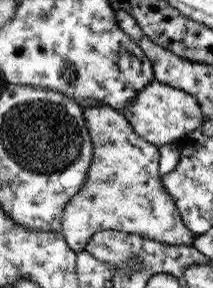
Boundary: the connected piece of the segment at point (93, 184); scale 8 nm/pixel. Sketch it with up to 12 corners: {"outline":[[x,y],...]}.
{"outline":[[107,105],[83,110],[92,164],[66,204],[75,253],[100,231],[190,247],[160,151]]}

